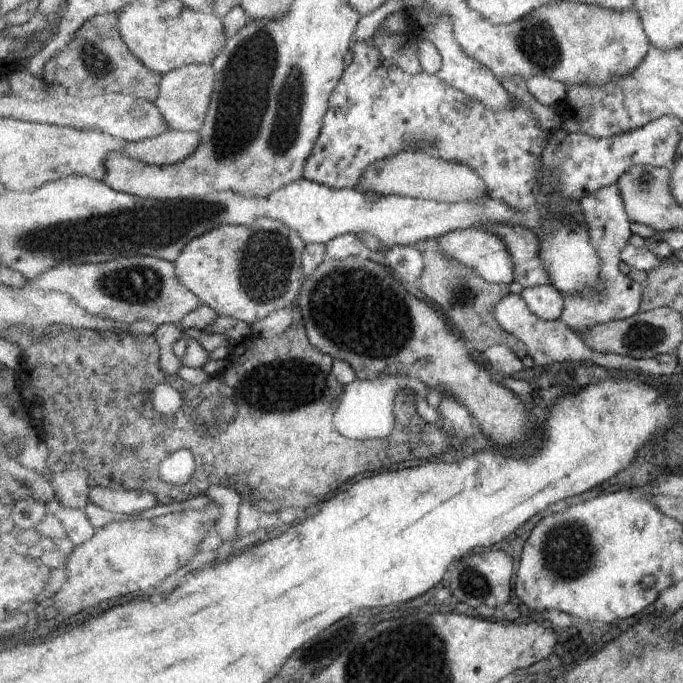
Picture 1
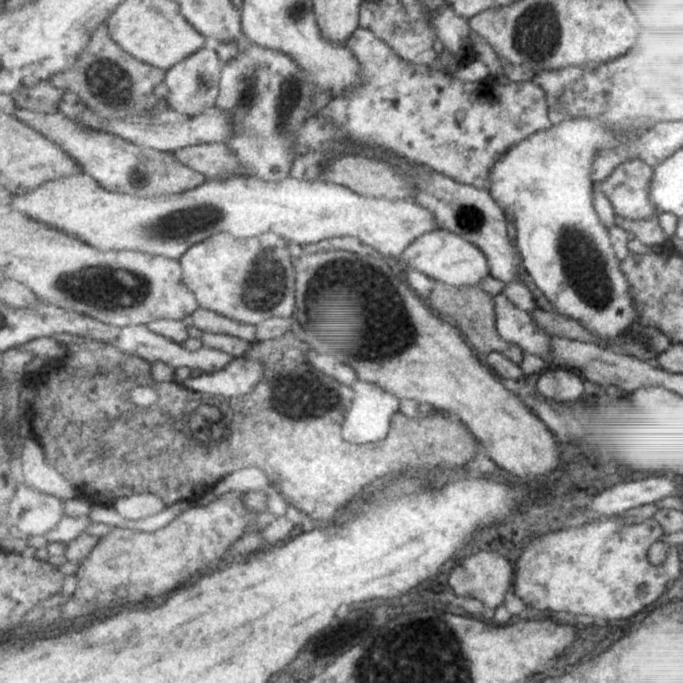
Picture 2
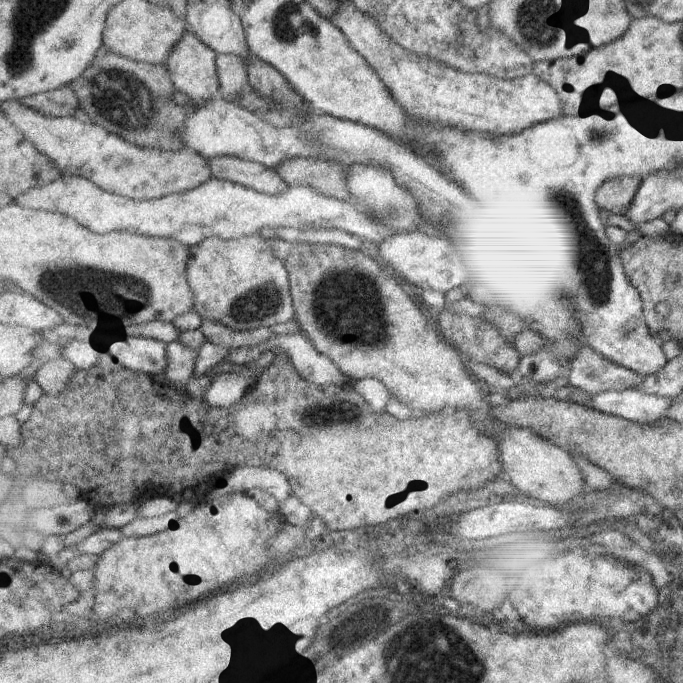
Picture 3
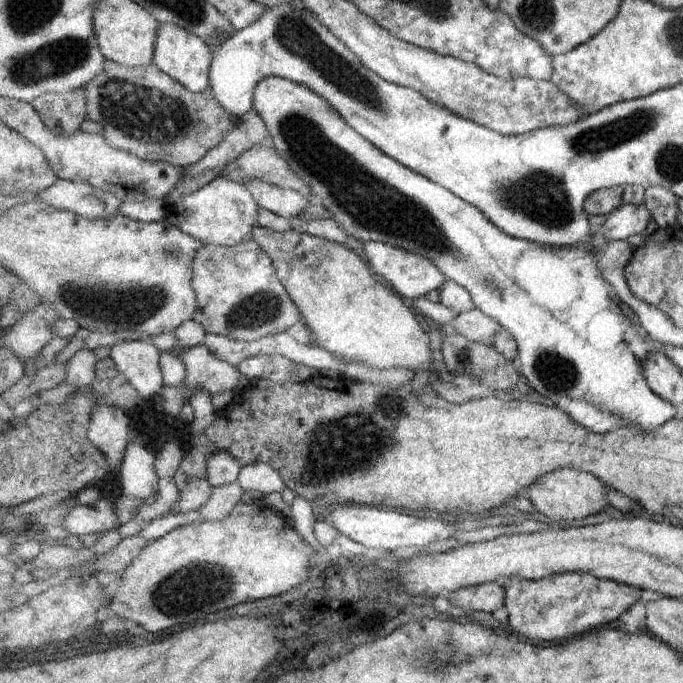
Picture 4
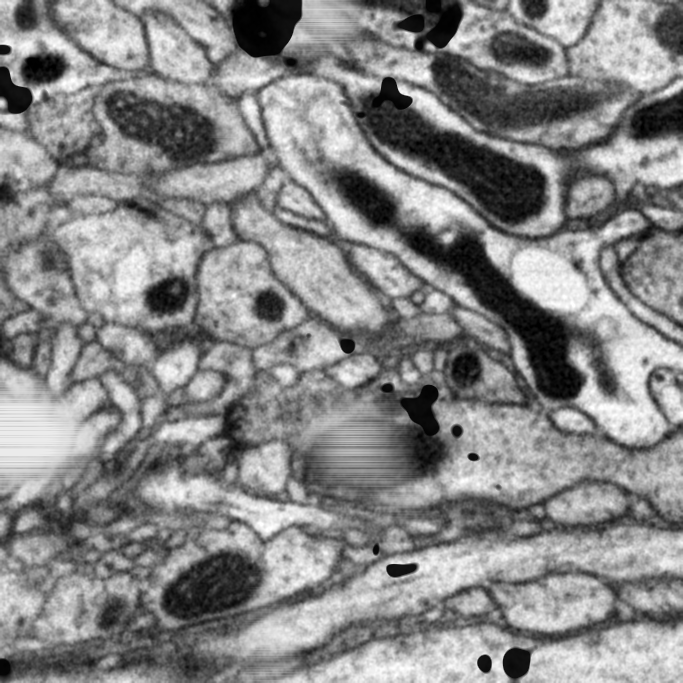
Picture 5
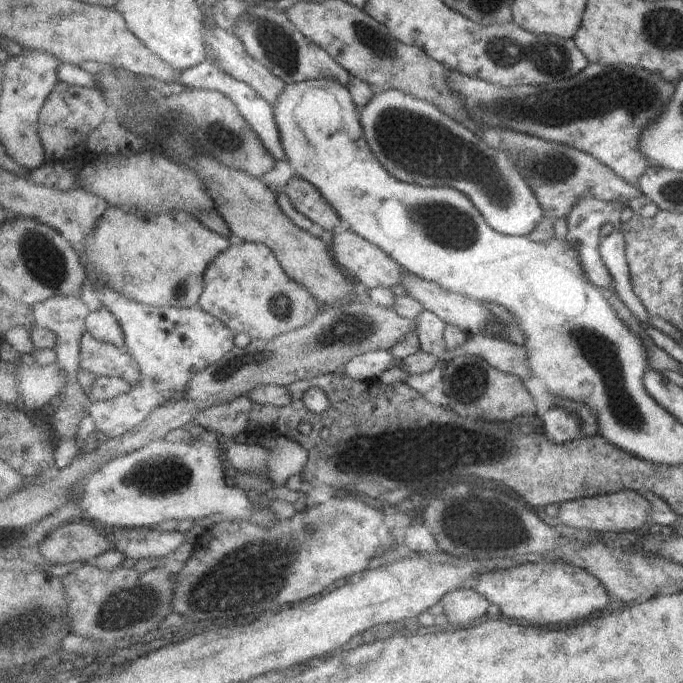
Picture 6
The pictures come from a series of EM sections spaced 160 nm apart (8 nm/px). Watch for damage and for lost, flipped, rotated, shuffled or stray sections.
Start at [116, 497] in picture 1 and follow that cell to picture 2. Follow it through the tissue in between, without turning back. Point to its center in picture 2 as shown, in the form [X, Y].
[139, 507]

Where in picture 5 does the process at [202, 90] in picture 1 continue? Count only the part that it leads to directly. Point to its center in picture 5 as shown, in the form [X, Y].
[176, 55]

